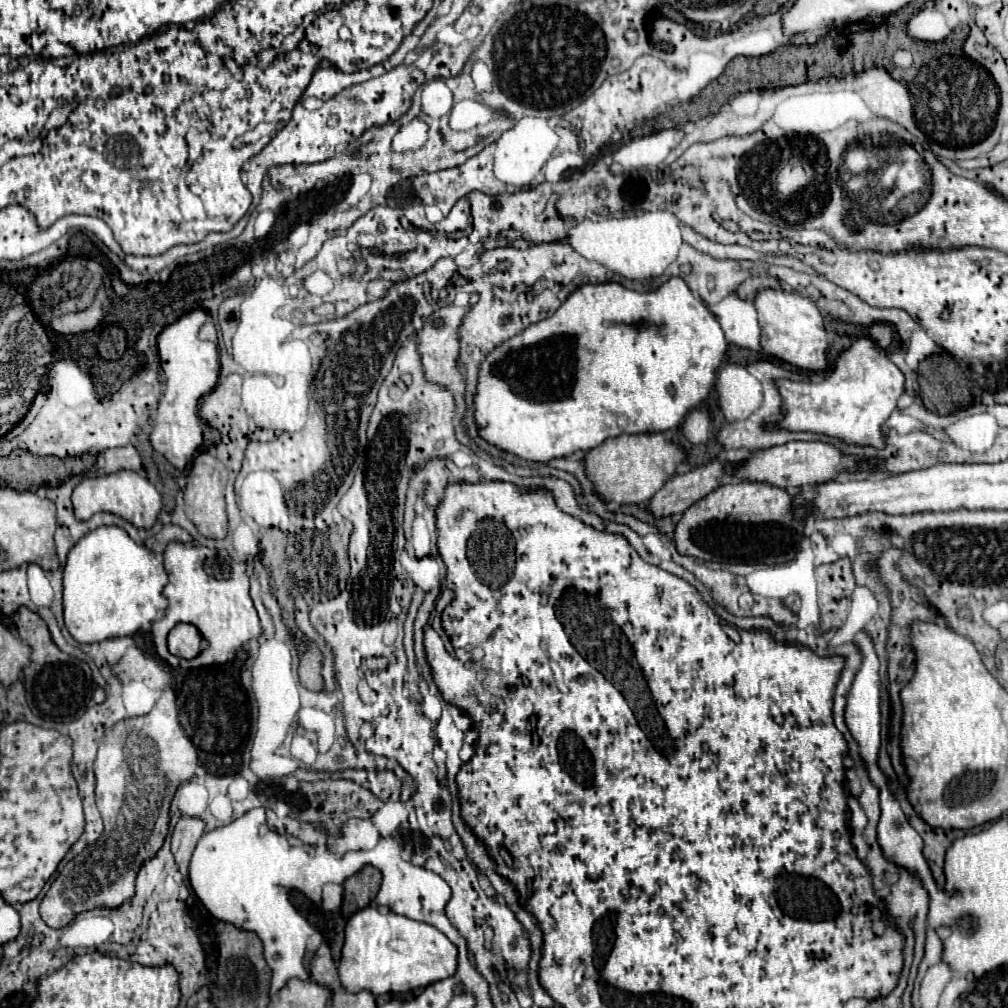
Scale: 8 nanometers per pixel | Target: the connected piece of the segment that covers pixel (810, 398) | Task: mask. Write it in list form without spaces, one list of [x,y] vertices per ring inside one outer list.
[[[868,337],[856,339],[846,351],[842,351],[836,359],[834,371],[820,383],[810,381],[792,381],[792,379],[776,379],[776,387],[782,397],[782,413],[784,417],[774,423],[778,429],[786,431],[812,431],[822,433],[828,437],[836,437],[848,445],[870,445],[870,447],[884,447],[882,437],[882,425],[890,417],[890,413],[896,409],[898,397],[904,393],[904,375],[900,369],[886,357],[884,349],[878,349],[876,343]]]

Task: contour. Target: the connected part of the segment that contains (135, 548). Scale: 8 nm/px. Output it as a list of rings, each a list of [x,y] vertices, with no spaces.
[[[102,525],[86,533],[68,553],[64,567],[64,623],[70,635],[78,643],[96,643],[110,637],[134,635],[136,631],[148,631],[150,625],[164,617],[168,601],[162,595],[168,575],[162,561],[144,545],[138,545],[130,535],[116,525]]]

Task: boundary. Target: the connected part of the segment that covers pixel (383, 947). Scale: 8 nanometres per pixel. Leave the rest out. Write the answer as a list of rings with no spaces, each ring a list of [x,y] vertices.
[[[366,907],[354,913],[346,923],[346,941],[338,965],[338,975],[342,987],[350,993],[404,993],[452,977],[456,969],[458,949],[444,933],[436,931],[436,927],[428,923],[408,919],[392,911],[380,913],[374,907]]]

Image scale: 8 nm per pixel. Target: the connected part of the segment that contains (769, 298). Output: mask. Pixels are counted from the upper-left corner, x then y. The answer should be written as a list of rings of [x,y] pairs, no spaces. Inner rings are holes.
[[[762,289],[754,297],[754,307],[758,311],[758,323],[762,329],[760,343],[768,355],[808,371],[822,371],[828,365],[826,329],[822,315],[812,299],[782,289]]]

